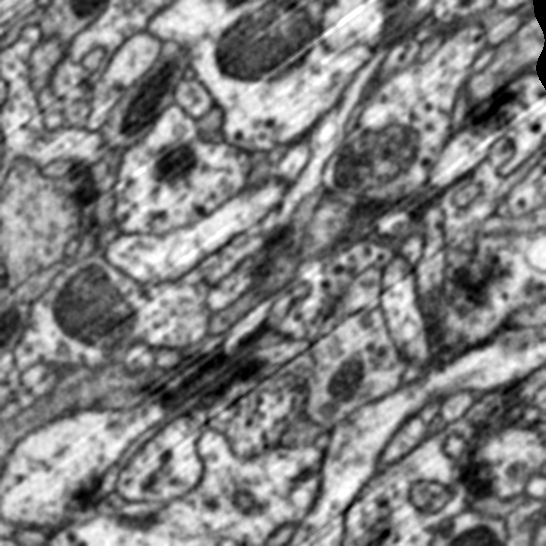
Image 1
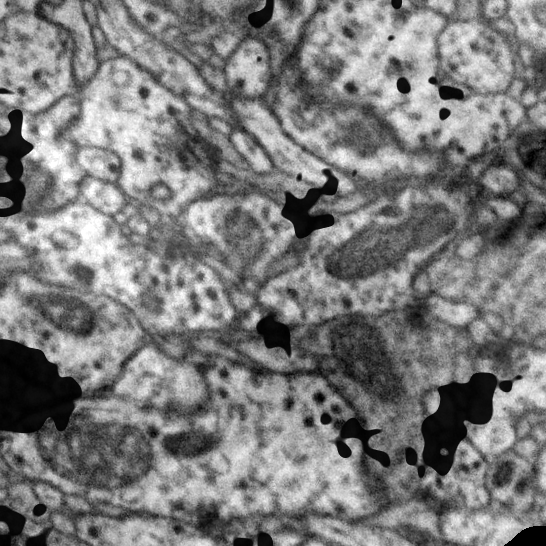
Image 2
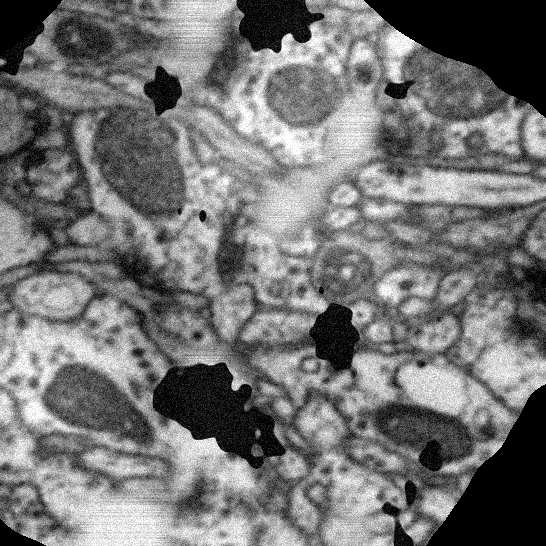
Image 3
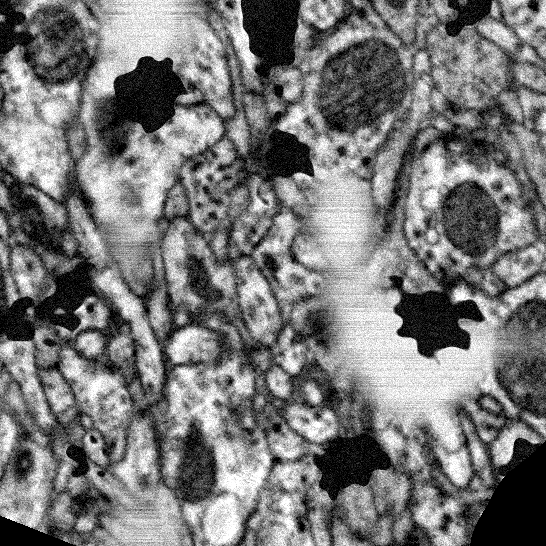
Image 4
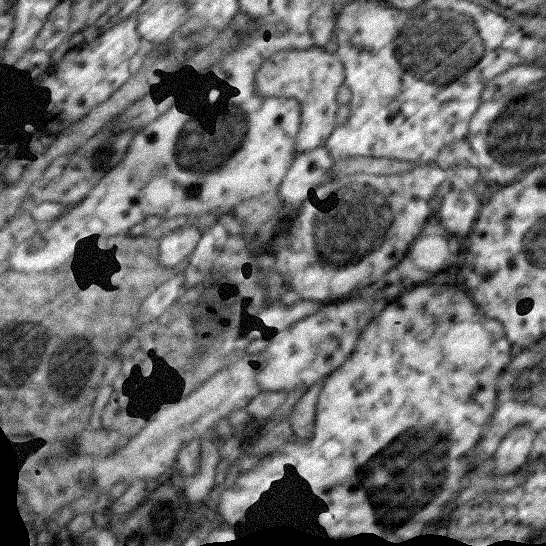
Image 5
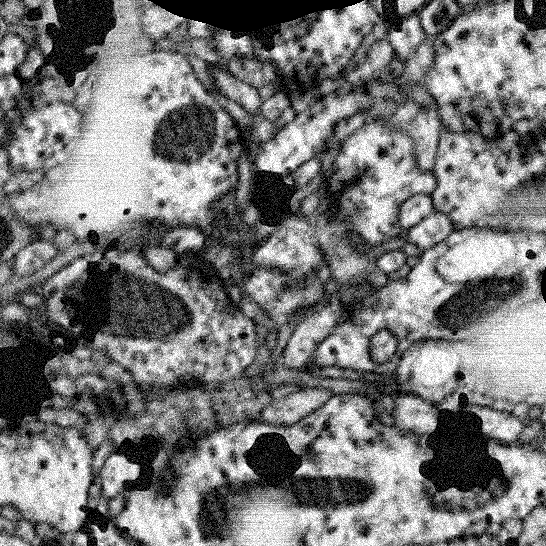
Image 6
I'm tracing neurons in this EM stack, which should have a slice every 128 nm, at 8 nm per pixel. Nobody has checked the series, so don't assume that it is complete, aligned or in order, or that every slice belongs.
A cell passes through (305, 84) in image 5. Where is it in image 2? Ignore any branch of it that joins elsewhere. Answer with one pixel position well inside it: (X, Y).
(246, 72)

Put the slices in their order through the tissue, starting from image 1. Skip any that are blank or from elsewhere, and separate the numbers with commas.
1, 4, 3, 6, 2, 5

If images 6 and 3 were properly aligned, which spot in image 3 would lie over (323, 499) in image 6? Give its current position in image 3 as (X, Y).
(156, 456)

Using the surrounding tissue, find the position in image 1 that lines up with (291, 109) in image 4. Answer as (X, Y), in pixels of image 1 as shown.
(157, 367)

